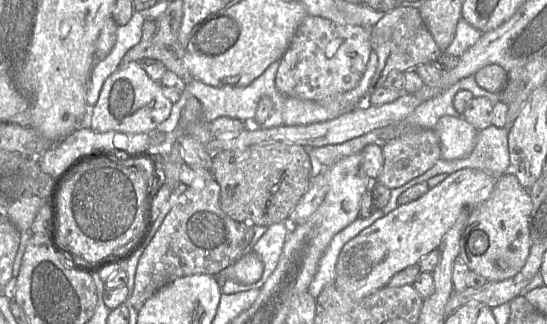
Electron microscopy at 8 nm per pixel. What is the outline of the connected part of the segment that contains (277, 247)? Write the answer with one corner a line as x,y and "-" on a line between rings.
288,222
272,224
252,247
251,251
257,254
264,264
264,272
259,281
265,281
276,269
290,230

